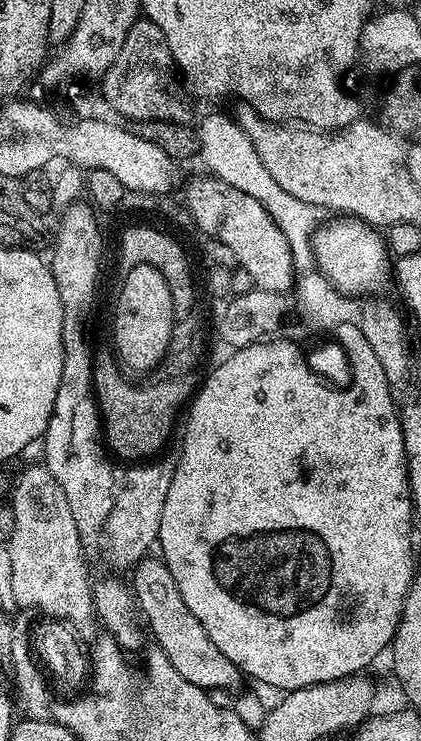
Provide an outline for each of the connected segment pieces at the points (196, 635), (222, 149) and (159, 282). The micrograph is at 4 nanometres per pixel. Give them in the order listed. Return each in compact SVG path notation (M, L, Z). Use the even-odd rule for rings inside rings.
M145 558L139 561L134 568L136 573L130 579L130 588L146 621L147 631L151 638L153 636L156 639L155 647L166 654L170 666L174 666L174 670L178 670L178 674L182 674L186 682L194 682L194 686L205 690L221 688L224 692L235 693L235 688L242 681L240 669L234 662L230 662L230 658L226 658L226 654L222 654L222 650L218 650L218 646L214 646L214 642L210 642L210 634L202 630L202 622L198 622L190 606L182 602L182 594L163 559L155 559Z
M212 112L201 124L198 124L198 139L200 142L198 160L208 167L205 169L222 182L230 182L234 190L242 190L242 194L258 198L258 202L262 202L270 218L274 218L274 222L286 236L297 269L304 270L311 264L313 267L314 237L317 235L316 223L322 216L321 209L294 198L294 194L286 194L286 190L282 190L282 186L274 182L274 174L270 174L270 170L264 165L264 160L258 158L258 150L252 144L252 137L243 127L239 128L226 113Z
M134 266L134 270L121 282L114 309L116 317L112 320L112 340L116 343L114 352L119 363L125 369L133 368L136 374L151 372L168 352L174 323L172 295L166 278L162 278L154 266Z

